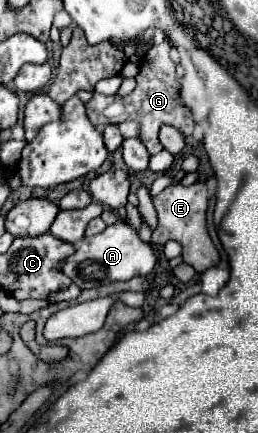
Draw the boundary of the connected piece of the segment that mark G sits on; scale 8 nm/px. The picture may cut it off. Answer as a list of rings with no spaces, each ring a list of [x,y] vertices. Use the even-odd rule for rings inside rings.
[[[165,41],[161,45],[153,45],[139,63],[137,73],[137,87],[129,95],[99,95],[95,93],[93,99],[87,103],[87,115],[93,125],[109,125],[115,123],[115,119],[129,119],[137,121],[139,127],[139,139],[149,149],[151,155],[159,153],[163,145],[159,143],[159,129],[161,125],[195,125],[193,115],[187,111],[187,107],[179,101],[179,79],[177,79],[177,63],[169,57],[171,43]],[[173,119],[173,121],[171,121]],[[175,119],[181,119],[175,123]]]

